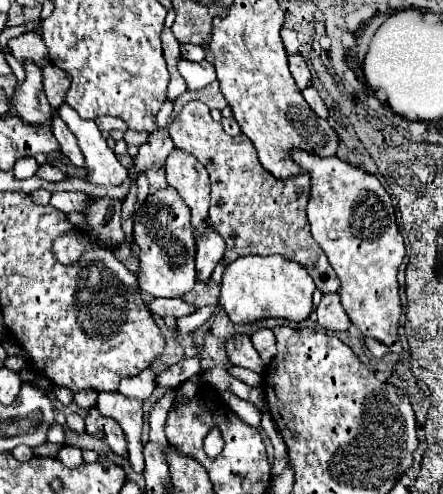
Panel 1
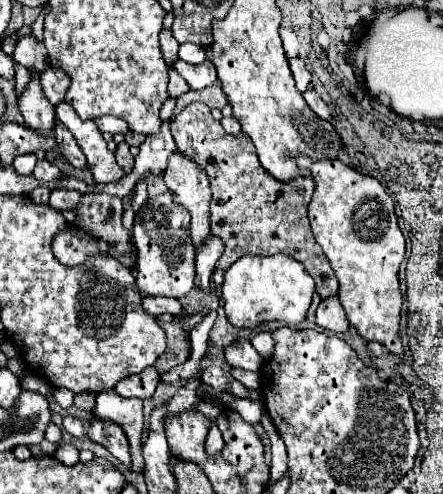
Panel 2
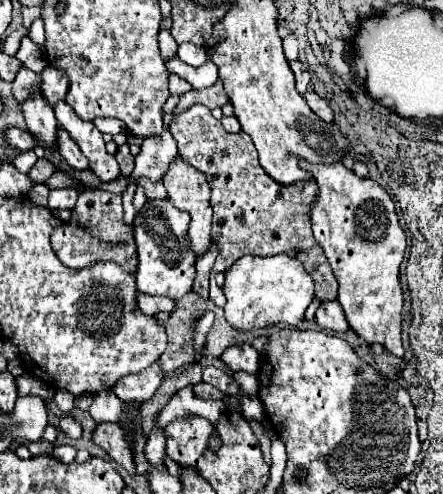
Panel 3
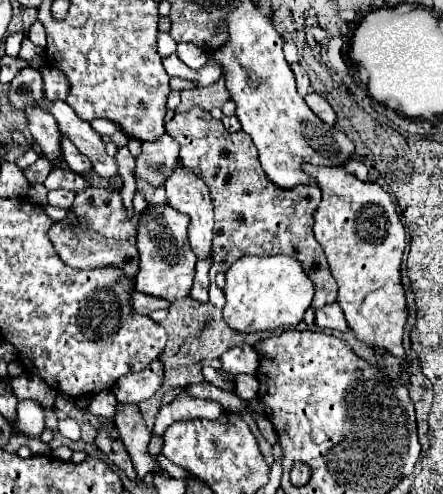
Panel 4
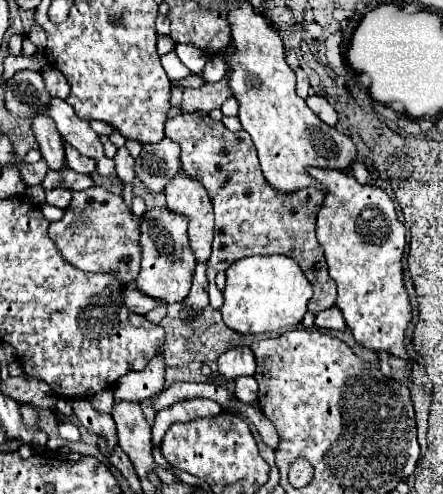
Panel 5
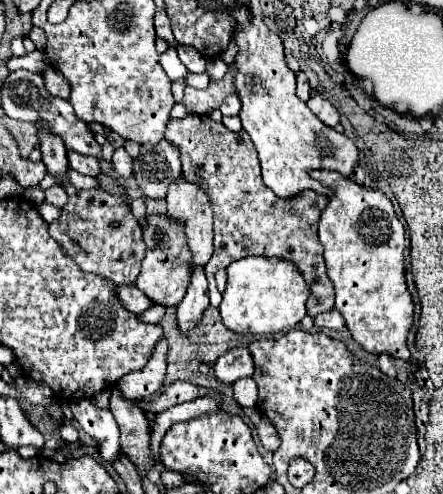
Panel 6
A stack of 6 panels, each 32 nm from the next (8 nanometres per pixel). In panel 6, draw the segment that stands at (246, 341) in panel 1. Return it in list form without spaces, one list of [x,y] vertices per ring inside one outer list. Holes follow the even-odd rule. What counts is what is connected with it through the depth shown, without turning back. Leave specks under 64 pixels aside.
[[[246,346],[226,352],[216,360],[216,366],[214,366],[214,376],[226,384],[236,382],[238,378],[252,376],[252,372],[254,372],[254,360]]]

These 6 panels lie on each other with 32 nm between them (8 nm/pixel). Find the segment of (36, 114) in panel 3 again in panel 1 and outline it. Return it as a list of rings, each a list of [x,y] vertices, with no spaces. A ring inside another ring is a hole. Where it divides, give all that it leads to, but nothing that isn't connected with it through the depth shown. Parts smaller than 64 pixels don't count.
[[[24,60],[22,66],[26,70],[26,78],[24,82],[16,84],[12,104],[18,110],[18,114],[30,124],[48,124],[52,106],[44,96],[42,68],[36,66],[32,60]]]

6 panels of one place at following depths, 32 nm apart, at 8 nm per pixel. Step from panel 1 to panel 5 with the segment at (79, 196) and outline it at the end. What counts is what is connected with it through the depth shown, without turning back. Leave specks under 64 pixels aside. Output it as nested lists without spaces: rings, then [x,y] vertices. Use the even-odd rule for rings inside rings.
[[[54,188],[50,192],[46,192],[46,202],[58,208],[68,208],[72,202],[72,192],[64,190],[64,188]]]

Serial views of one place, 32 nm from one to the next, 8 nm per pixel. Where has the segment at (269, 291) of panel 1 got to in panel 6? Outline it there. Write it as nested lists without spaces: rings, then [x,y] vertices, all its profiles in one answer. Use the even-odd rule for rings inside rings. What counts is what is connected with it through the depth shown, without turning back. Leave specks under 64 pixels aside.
[[[250,256],[228,266],[228,284],[220,314],[232,332],[238,334],[276,334],[290,330],[306,316],[308,284],[292,260]]]

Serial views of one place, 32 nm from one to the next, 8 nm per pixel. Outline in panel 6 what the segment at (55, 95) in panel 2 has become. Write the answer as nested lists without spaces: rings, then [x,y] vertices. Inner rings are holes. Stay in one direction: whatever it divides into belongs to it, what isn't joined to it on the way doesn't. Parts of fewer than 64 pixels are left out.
[[[48,66],[44,72],[44,82],[46,82],[46,90],[52,94],[52,96],[58,96],[58,98],[64,98],[68,100],[70,96],[70,88],[68,88],[68,80],[64,80],[64,76],[60,76],[60,72],[56,72],[56,68]]]

